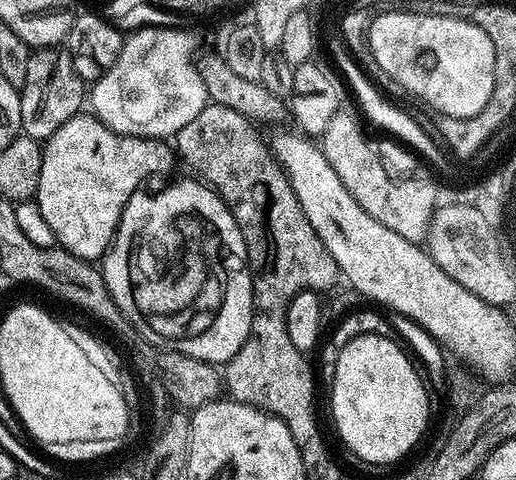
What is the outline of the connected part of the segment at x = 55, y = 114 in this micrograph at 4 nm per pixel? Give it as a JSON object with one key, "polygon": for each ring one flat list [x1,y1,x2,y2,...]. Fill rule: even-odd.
{"polygon":[[65,47,35,48,28,58,28,75,24,77,24,86,20,90,20,122,22,132,33,140,45,142,50,139,64,122,83,111,88,100,88,88,76,74,72,58]]}

